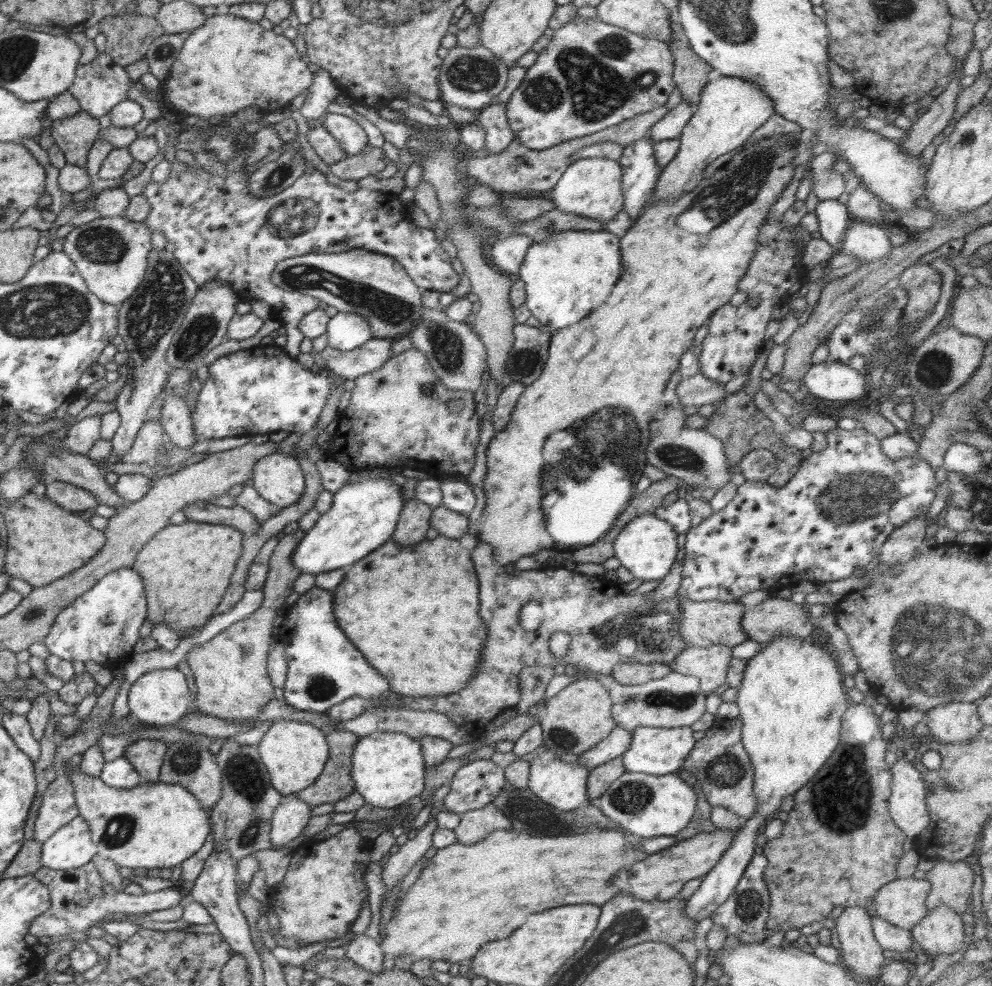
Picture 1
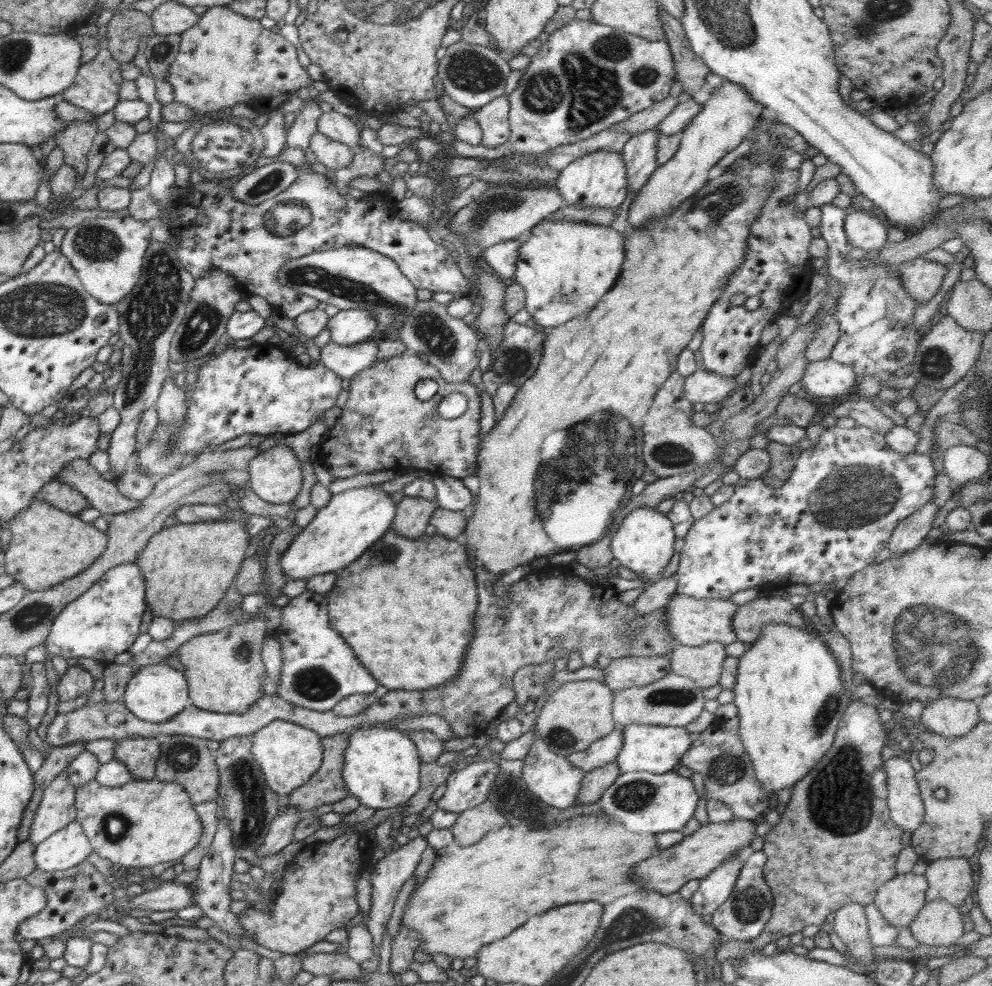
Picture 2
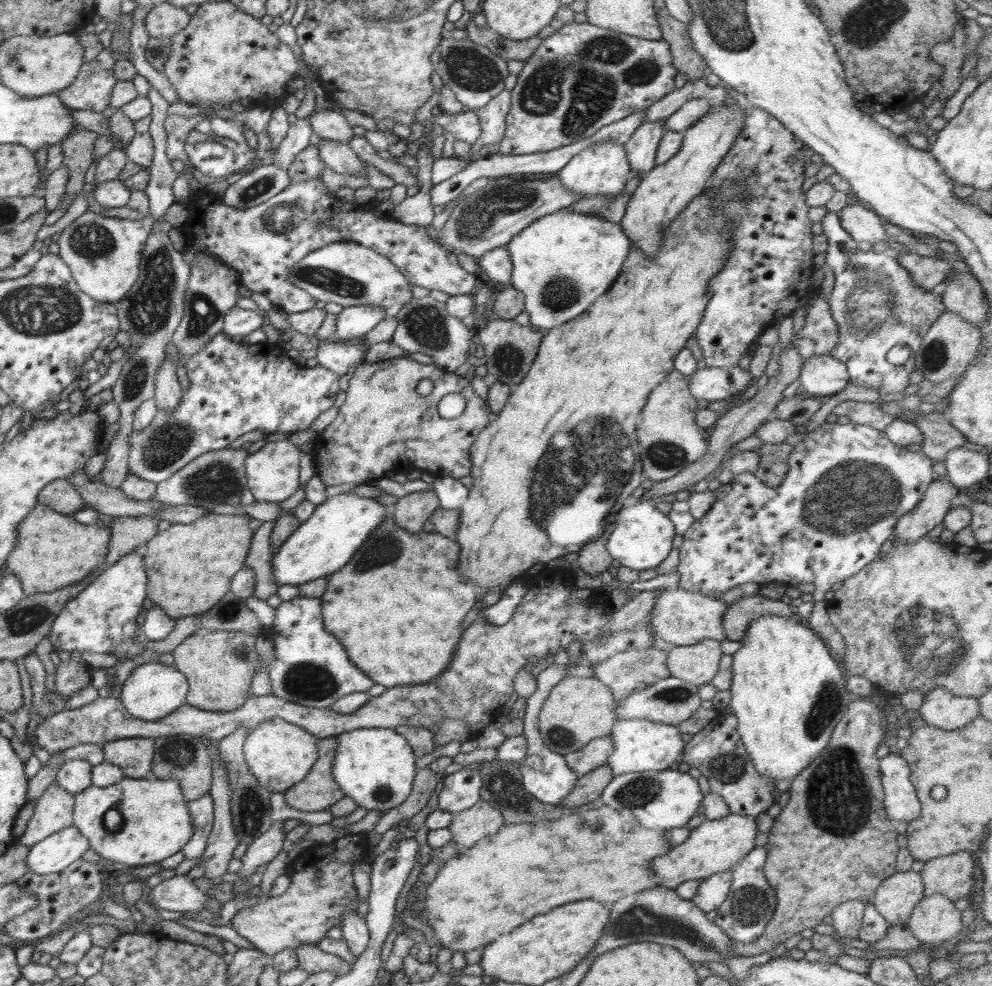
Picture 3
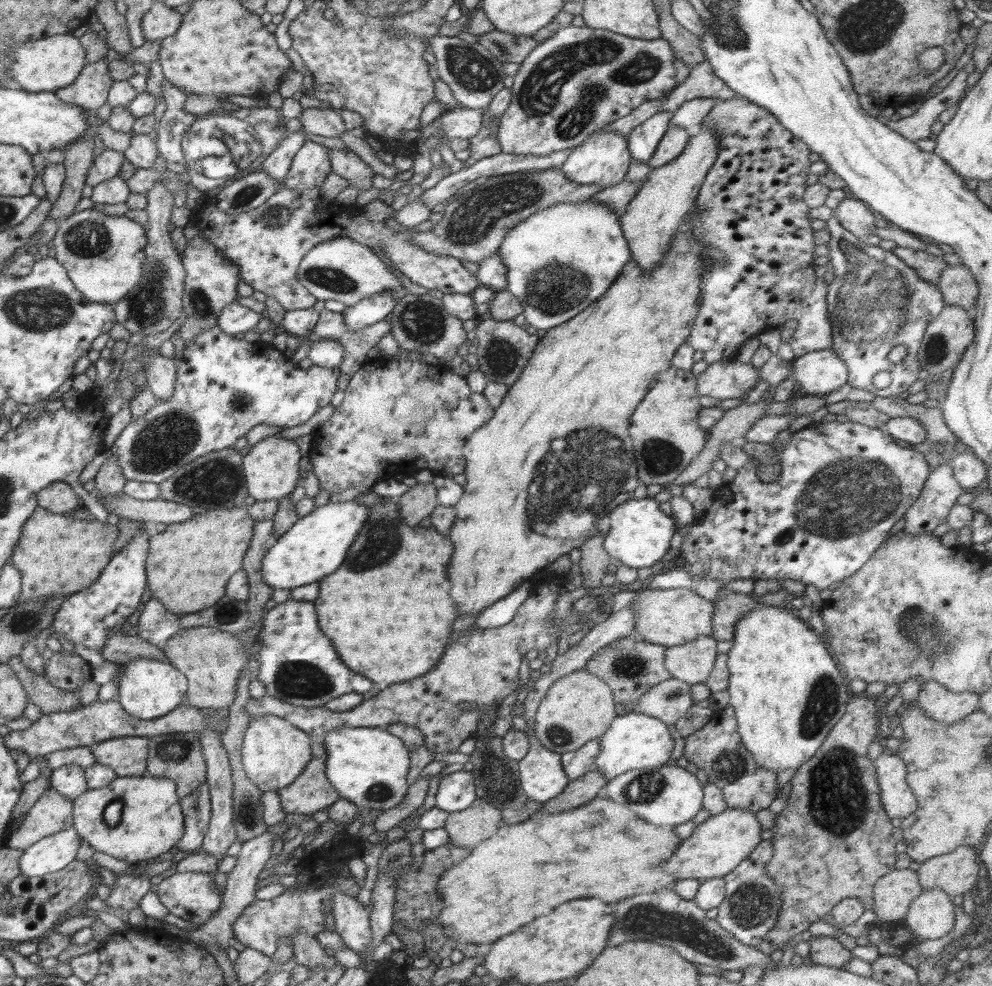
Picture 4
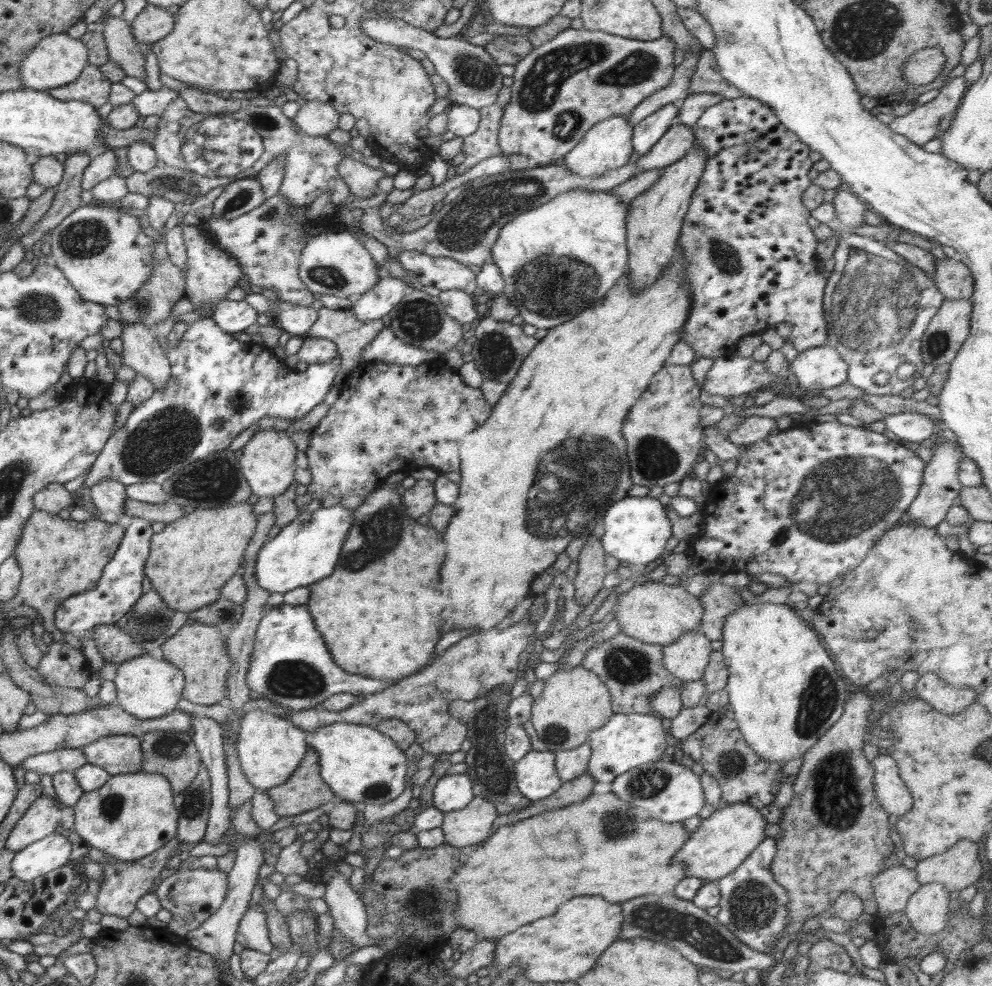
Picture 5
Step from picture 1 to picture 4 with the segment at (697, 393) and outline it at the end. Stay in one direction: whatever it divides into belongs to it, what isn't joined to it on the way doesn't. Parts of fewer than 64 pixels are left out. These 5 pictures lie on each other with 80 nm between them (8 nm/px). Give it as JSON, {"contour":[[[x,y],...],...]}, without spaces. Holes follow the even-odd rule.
{"contour":[[[736,358],[710,363],[696,378],[700,397],[711,396],[719,400],[745,398],[761,379],[760,372],[752,363],[740,362]]]}

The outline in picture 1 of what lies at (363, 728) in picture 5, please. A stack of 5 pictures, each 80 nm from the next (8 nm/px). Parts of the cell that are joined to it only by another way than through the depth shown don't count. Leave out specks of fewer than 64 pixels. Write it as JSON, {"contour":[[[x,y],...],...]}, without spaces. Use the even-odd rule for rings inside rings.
{"contour":[[[374,732],[368,736],[360,737],[356,748],[352,753],[351,777],[354,783],[354,791],[361,794],[367,804],[394,809],[404,804],[410,798],[418,796],[424,790],[425,760],[422,754],[422,745],[419,740],[406,734],[396,732]]]}

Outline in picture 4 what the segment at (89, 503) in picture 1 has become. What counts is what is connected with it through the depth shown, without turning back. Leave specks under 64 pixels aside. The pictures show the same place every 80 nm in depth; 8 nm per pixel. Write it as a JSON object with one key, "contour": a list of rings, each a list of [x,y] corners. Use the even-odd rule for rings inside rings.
{"contour":[[[57,481],[37,492],[35,506],[41,506],[56,514],[63,514],[83,507],[79,500],[80,498],[68,483]]]}

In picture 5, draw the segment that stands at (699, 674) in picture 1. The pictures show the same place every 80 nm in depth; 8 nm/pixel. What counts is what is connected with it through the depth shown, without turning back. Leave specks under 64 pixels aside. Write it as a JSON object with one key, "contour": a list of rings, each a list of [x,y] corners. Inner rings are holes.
{"contour":[[[684,633],[675,643],[663,647],[663,665],[683,683],[702,680],[708,668],[712,641],[704,634]]]}

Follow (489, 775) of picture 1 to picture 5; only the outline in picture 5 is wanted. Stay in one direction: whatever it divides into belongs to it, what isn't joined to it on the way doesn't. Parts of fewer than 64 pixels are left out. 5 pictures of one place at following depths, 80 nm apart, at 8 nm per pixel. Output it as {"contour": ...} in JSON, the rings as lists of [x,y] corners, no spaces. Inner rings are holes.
{"contour":[[[466,773],[444,775],[434,788],[433,807],[442,813],[460,811],[468,807],[474,797],[472,780]]]}

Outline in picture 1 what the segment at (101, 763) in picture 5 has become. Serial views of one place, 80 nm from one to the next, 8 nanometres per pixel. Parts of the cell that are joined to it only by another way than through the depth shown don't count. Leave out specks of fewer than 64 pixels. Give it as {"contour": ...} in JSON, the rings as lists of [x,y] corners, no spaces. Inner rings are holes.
{"contour":[[[136,740],[126,748],[124,758],[134,766],[145,782],[158,783],[159,772],[168,752],[166,743],[160,740]]]}

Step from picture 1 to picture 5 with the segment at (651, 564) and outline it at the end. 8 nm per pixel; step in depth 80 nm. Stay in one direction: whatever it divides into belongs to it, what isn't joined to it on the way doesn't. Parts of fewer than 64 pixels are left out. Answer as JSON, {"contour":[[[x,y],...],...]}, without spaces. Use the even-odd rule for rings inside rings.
{"contour":[[[627,496],[620,499],[606,509],[599,522],[604,525],[604,535],[601,537],[603,549],[634,570],[640,570],[667,553],[664,547],[672,536],[672,525],[666,517],[665,507],[654,497]]]}

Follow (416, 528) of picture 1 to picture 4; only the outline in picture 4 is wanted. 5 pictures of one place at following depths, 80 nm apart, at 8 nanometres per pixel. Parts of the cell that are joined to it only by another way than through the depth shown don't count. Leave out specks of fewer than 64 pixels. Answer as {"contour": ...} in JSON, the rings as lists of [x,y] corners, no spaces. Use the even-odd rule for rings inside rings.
{"contour":[[[418,482],[397,500],[402,521],[408,524],[409,527],[418,525],[439,504],[437,488],[434,483]]]}

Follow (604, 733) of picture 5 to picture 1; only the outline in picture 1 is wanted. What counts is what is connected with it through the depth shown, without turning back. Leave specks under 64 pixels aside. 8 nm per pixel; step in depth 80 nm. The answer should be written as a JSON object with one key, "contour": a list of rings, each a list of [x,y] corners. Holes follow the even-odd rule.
{"contour":[[[639,726],[632,731],[632,744],[621,757],[624,768],[628,772],[637,772],[642,775],[678,774],[683,768],[684,761],[692,748],[696,746],[694,731],[688,726],[678,728],[650,728]]]}

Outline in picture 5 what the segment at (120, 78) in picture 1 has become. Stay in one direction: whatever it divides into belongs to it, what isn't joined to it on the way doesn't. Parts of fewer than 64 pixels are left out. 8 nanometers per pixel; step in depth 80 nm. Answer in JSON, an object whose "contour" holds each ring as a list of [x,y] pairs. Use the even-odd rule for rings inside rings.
{"contour":[[[87,64],[74,82],[55,88],[52,93],[58,100],[81,100],[98,109],[108,102],[112,85],[98,66]]]}

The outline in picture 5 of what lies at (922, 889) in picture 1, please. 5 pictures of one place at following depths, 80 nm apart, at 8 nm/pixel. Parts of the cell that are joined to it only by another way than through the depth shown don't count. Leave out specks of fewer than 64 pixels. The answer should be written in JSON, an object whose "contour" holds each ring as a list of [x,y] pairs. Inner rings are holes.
{"contour":[[[894,865],[871,880],[873,895],[878,905],[878,916],[905,910],[908,899],[921,885],[914,869]]]}

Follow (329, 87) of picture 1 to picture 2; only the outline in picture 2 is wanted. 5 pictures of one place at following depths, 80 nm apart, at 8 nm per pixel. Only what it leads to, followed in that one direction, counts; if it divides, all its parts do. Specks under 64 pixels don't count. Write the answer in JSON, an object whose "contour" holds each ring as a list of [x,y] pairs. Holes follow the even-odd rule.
{"contour":[[[310,97],[310,103],[296,115],[292,126],[287,130],[287,139],[283,148],[296,146],[308,151],[311,138],[317,133],[317,120],[323,114],[319,101]]]}

